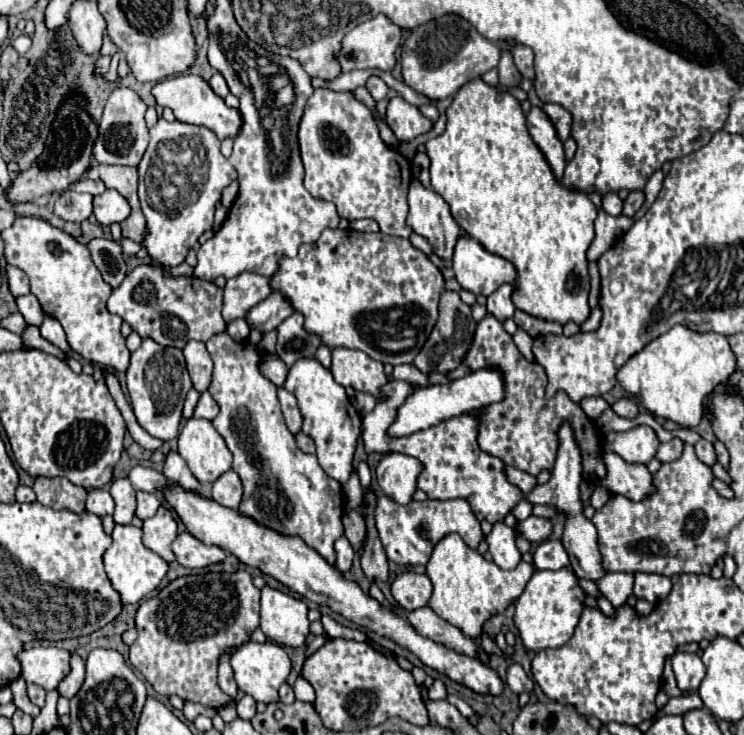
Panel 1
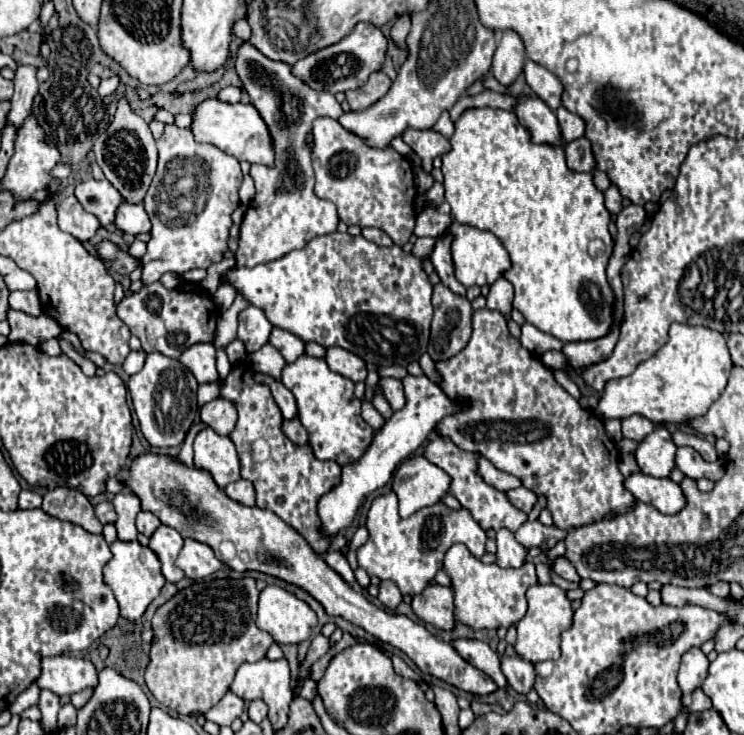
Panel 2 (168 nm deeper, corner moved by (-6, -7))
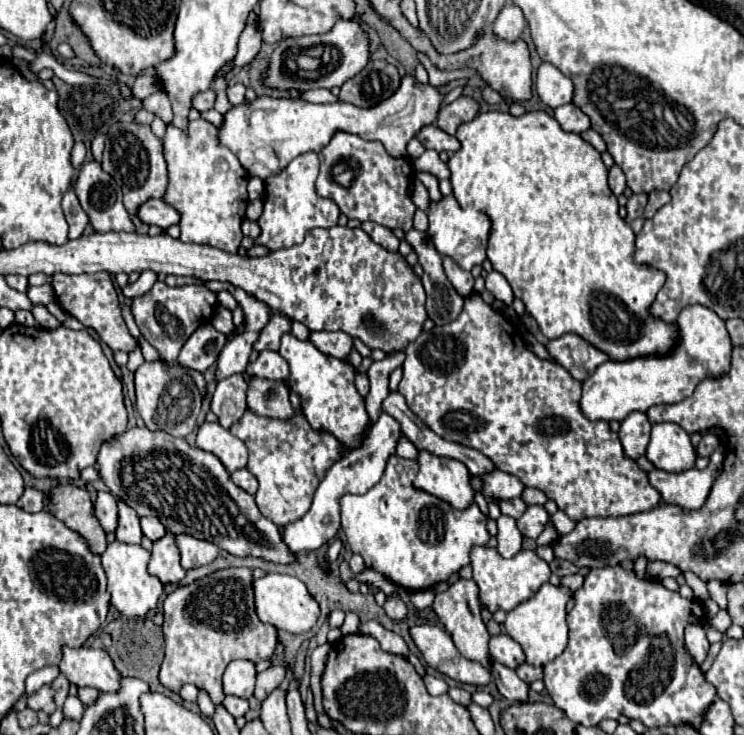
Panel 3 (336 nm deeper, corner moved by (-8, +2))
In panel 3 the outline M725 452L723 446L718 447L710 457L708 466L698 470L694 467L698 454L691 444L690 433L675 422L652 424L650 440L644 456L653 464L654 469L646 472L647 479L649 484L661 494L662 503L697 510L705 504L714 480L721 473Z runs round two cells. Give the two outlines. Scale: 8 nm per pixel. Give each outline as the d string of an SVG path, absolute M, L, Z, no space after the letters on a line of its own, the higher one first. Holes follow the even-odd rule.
M664 422L652 424L644 456L654 469L673 473L694 468L698 454L691 444L690 433L675 422Z
M718 447L703 470L695 467L683 472L664 472L653 469L646 472L649 484L659 491L662 503L697 510L705 504L714 480L721 473L725 448Z

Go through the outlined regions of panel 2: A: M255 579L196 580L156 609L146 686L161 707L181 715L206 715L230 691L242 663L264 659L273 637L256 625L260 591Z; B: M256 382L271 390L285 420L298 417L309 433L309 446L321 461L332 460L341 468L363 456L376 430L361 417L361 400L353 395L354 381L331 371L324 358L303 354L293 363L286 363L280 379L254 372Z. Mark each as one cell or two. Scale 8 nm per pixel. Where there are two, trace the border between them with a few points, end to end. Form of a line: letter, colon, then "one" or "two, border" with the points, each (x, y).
A: one
B: two, border (279, 380), (294, 396), (296, 415)

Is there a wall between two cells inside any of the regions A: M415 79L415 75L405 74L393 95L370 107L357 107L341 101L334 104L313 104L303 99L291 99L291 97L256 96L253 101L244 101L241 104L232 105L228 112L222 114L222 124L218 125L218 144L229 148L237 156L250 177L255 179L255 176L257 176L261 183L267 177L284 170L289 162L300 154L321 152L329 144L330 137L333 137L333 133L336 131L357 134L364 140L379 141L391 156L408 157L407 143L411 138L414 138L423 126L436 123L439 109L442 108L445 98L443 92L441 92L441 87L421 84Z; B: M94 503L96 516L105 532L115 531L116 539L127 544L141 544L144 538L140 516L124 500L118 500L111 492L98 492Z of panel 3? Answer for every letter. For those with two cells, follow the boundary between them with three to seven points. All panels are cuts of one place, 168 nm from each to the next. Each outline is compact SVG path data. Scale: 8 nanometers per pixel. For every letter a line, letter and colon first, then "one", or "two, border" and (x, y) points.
A: one
B: two, border (118, 500), (116, 502), (117, 524), (114, 530)

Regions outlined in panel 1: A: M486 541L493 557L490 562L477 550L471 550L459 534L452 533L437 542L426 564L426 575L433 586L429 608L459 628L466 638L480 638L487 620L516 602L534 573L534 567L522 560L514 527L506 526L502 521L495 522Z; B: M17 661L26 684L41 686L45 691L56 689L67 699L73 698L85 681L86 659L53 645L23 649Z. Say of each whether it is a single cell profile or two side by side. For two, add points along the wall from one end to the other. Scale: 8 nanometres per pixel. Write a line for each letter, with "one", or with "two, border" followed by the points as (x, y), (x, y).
A: two, border (521, 558), (510, 569), (504, 569), (491, 561)
B: two, border (71, 653), (69, 657), (69, 671), (58, 682), (56, 688)

